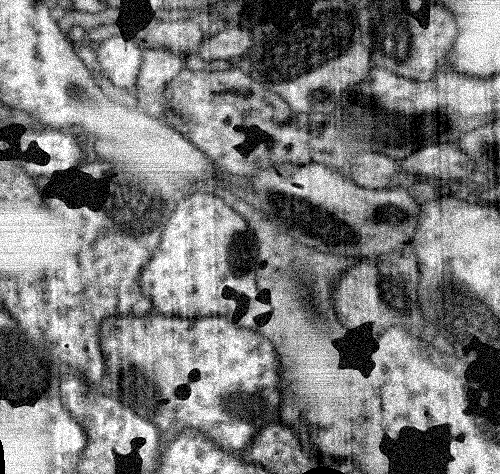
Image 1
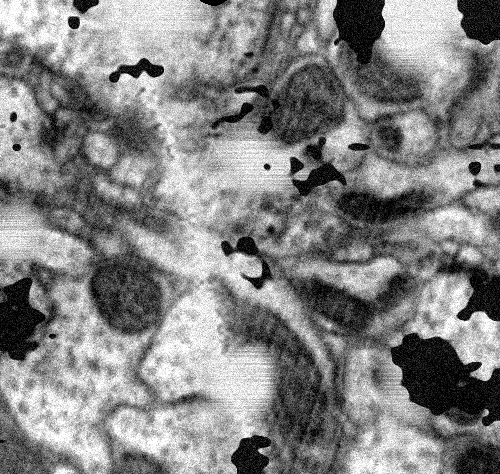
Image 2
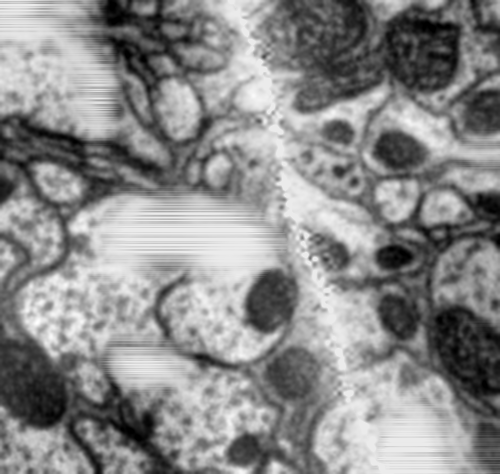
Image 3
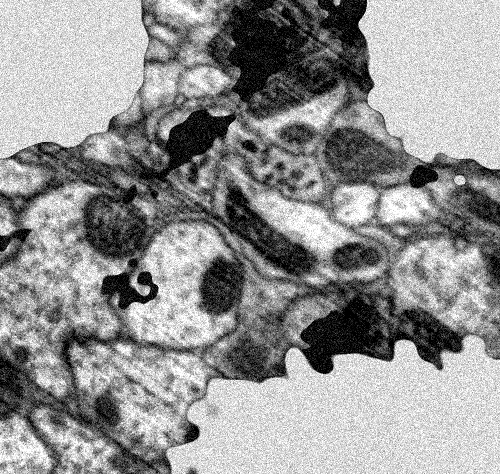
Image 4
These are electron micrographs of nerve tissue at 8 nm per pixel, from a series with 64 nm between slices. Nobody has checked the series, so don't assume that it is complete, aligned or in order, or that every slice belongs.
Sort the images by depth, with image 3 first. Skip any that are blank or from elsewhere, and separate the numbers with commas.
3, 4, 1, 2

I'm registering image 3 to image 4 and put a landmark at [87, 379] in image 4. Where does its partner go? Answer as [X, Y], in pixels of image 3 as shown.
[132, 391]

